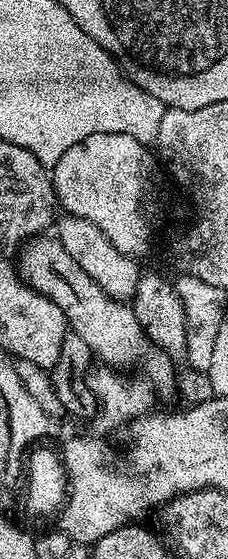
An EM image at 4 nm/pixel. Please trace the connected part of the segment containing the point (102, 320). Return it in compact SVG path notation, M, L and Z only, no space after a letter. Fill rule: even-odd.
M41 234L30 240L23 241L18 252L18 275L25 284L28 284L38 294L50 298L58 310L62 310L64 317L68 319L71 332L78 334L82 342L92 351L97 361L103 362L107 367L117 370L132 370L128 368L141 368L143 379L148 381L152 391L157 397L164 398L178 388L178 375L172 365L173 357L169 353L159 349L149 340L144 328L138 322L131 307L123 300L110 298L78 266L70 254L66 254L66 246L55 235Z

